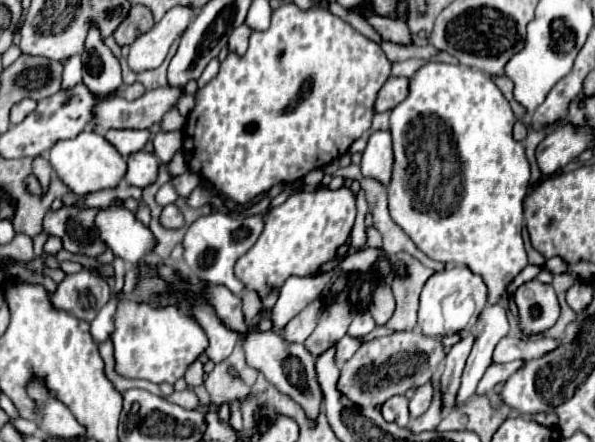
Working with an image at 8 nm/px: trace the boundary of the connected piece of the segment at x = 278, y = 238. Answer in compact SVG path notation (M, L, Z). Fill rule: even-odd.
M320 186L316 192L296 192L290 194L288 200L276 208L270 210L270 216L264 224L264 232L260 234L258 242L238 258L236 262L236 276L244 282L246 290L252 290L264 300L272 290L280 290L290 276L316 276L324 264L336 258L338 248L346 244L350 238L350 232L354 228L356 220L356 194L342 186L338 190L330 190L326 186Z

